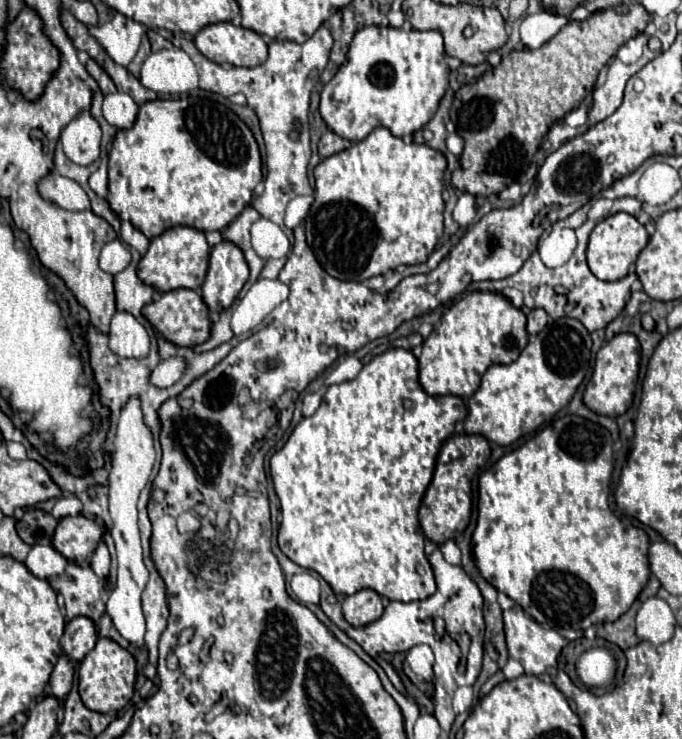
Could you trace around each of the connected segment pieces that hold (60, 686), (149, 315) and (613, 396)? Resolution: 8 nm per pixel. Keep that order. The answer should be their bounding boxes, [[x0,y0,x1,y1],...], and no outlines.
[[49,653,73,699],[143,289,211,347],[583,333,641,417]]

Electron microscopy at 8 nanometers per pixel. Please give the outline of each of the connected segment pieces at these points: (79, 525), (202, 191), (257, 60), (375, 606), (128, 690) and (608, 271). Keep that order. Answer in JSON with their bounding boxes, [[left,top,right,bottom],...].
[[53,515,105,565],[107,97,263,239],[193,23,267,67],[343,589,383,627],[79,637,137,713],[587,213,649,281]]

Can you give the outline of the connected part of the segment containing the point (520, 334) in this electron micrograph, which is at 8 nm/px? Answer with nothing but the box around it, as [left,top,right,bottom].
[419,291,527,397]

